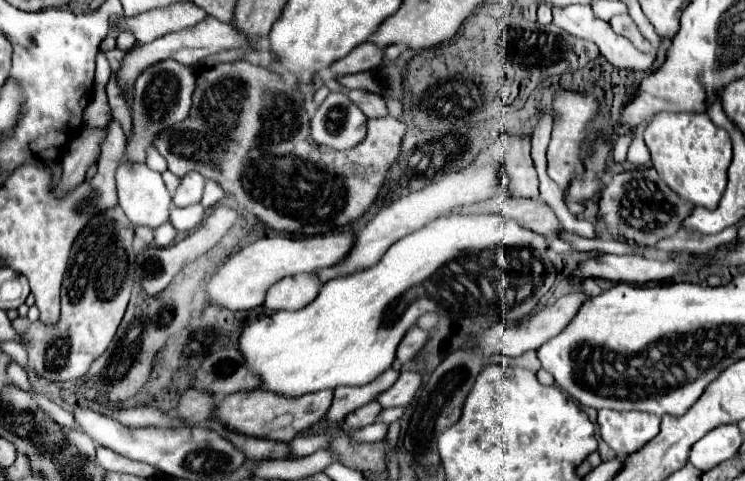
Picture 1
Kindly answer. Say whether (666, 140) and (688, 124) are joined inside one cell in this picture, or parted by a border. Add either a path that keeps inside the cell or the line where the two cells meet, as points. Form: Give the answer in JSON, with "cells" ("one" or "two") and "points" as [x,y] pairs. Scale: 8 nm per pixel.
{"cells":"one","points":[[670,124]]}

